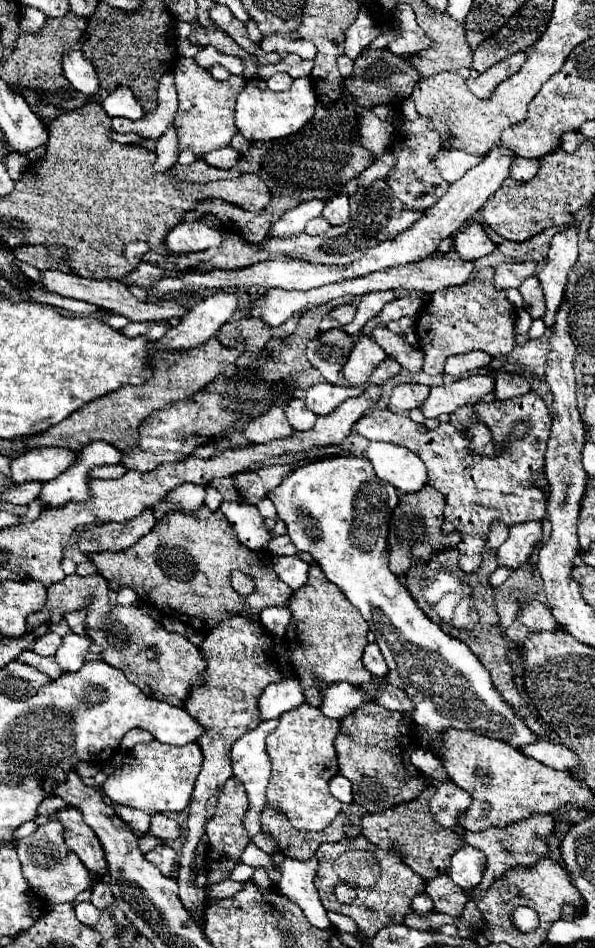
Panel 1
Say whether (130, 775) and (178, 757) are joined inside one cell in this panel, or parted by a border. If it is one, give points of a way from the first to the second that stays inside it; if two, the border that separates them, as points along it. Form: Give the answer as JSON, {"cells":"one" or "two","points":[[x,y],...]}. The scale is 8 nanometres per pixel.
{"cells":"one","points":[[160,774]]}

